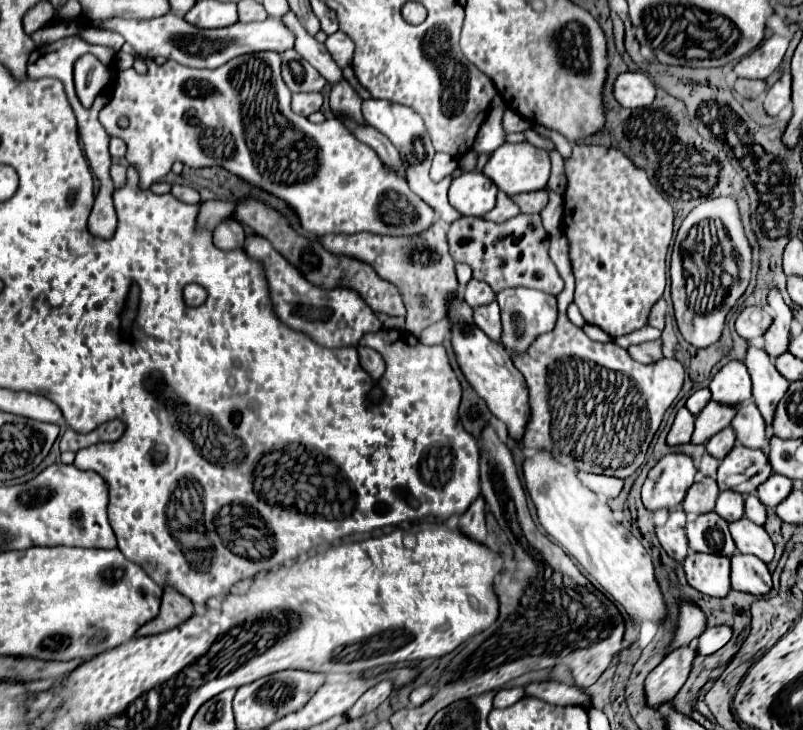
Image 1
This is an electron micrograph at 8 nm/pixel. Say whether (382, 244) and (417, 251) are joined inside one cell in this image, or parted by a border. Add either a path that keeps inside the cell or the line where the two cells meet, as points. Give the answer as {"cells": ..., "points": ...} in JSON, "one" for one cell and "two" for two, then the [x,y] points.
{"cells":"one","points":[[400,243]]}

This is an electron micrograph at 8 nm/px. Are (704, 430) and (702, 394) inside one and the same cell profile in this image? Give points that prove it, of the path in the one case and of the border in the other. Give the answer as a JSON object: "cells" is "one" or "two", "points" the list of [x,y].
{"cells":"two","points":[[696,416],[701,414],[701,411],[707,406],[707,403],[709,403],[709,401],[711,400]]}

